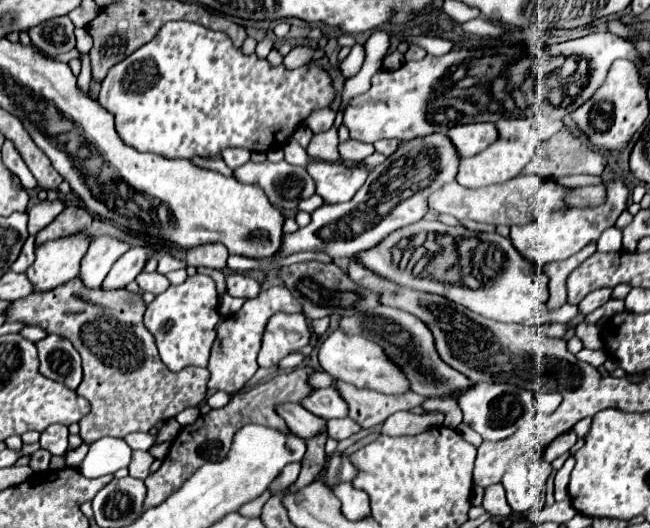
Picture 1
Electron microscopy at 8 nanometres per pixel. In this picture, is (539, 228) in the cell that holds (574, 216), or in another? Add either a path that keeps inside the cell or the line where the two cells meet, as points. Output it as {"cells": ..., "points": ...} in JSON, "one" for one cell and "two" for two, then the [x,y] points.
{"cells":"one","points":[[556,223]]}

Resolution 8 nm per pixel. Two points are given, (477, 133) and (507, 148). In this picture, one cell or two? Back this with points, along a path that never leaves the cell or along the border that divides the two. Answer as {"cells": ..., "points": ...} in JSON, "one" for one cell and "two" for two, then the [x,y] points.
{"cells":"two","points":[[461,158],[468,158],[476,155],[476,153],[480,153],[480,151],[495,143],[496,139],[499,138]]}

